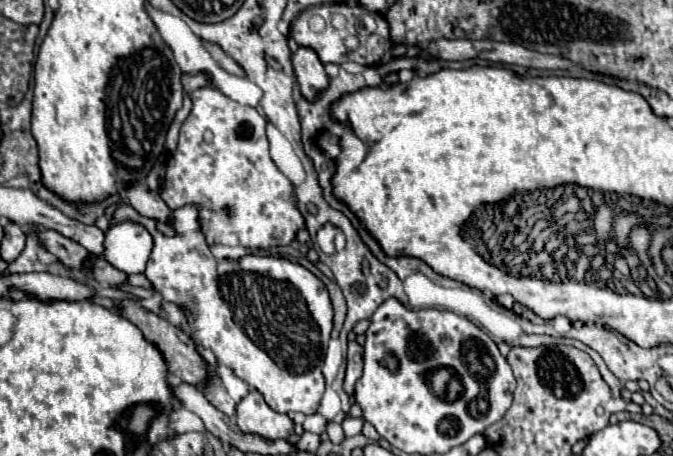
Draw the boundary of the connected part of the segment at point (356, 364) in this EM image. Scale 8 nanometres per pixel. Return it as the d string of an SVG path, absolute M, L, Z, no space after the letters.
M356 341L348 343L348 357L346 357L346 377L344 377L344 391L348 395L354 393L354 383L360 379L362 375L362 347Z

